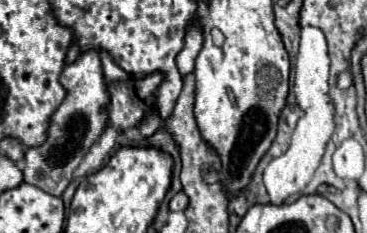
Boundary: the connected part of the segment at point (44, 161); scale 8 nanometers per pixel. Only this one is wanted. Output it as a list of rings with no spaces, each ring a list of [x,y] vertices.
[[[79,56],[61,72],[59,82],[65,88],[65,98],[49,120],[45,142],[25,150],[25,182],[45,190],[47,194],[65,192],[73,172],[107,128],[107,112],[103,112],[103,108],[107,108],[107,82],[103,72],[95,72],[95,56]]]

